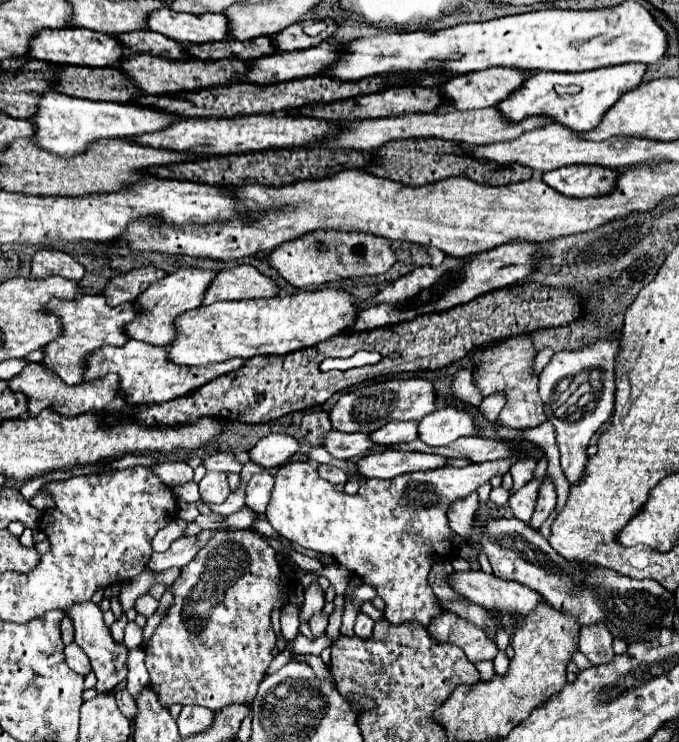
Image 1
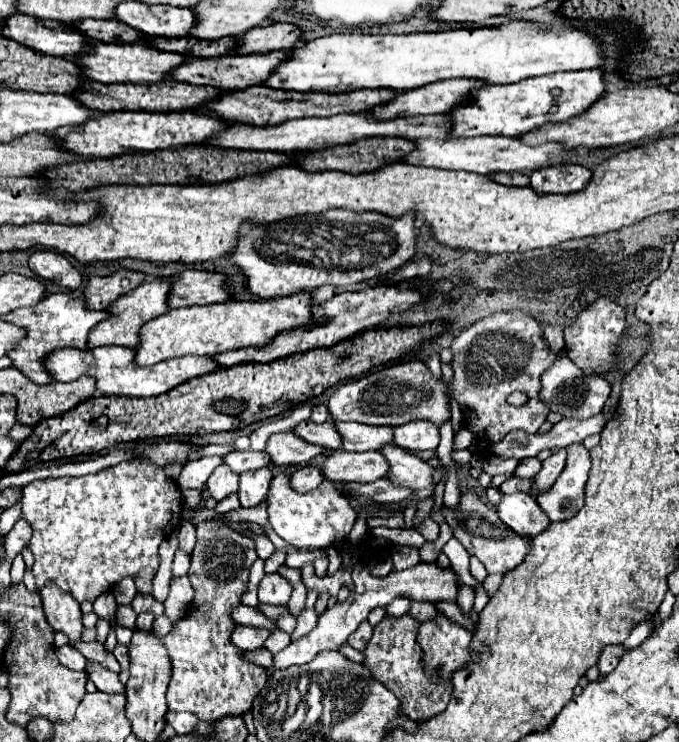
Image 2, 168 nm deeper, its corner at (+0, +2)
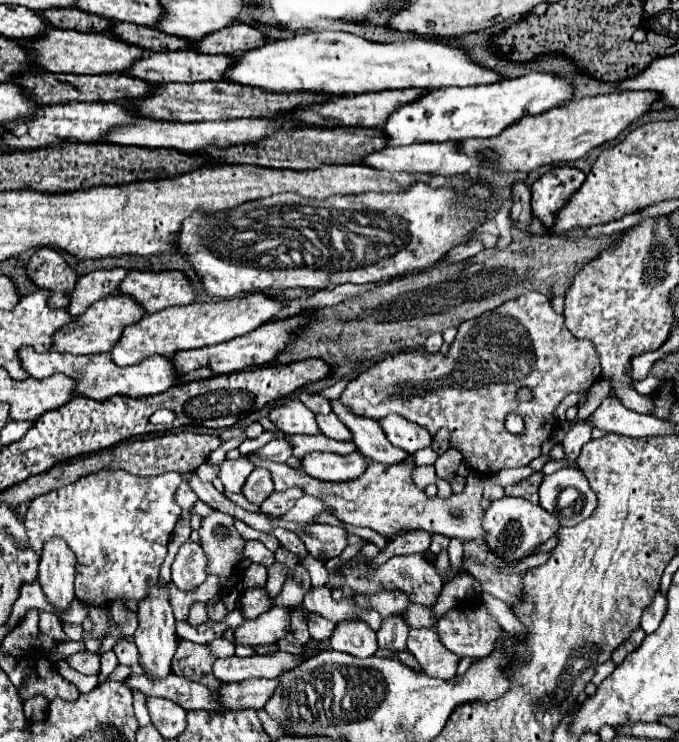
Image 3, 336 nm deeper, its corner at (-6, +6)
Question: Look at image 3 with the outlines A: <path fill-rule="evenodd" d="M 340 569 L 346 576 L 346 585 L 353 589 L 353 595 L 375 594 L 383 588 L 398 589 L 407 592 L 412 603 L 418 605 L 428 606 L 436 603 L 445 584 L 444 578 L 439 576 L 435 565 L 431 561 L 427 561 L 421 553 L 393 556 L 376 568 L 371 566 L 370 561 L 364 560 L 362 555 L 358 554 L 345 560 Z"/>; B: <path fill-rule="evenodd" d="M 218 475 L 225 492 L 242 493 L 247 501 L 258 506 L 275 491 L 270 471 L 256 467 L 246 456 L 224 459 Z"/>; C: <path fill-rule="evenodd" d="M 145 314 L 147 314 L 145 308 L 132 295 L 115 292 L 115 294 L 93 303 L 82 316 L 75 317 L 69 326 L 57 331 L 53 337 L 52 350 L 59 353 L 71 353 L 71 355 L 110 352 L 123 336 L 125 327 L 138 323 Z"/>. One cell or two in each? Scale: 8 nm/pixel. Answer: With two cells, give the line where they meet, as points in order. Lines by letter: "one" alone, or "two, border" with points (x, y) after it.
A: one
B: two, border (256, 468), (246, 477), (241, 489), (242, 492)
C: one

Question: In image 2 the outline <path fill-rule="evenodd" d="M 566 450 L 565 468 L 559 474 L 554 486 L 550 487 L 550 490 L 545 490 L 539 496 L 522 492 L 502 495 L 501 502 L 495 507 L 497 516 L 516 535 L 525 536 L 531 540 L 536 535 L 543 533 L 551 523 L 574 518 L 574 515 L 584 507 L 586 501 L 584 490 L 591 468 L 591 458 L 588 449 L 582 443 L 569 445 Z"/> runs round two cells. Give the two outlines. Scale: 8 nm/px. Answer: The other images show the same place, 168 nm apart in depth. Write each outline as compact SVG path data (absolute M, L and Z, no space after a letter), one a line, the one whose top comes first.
M582 443L569 445L565 468L550 490L545 490L536 501L552 523L568 521L579 513L585 503L585 485L591 468L588 449Z
M532 493L503 494L495 510L499 520L510 531L530 540L543 533L552 523Z

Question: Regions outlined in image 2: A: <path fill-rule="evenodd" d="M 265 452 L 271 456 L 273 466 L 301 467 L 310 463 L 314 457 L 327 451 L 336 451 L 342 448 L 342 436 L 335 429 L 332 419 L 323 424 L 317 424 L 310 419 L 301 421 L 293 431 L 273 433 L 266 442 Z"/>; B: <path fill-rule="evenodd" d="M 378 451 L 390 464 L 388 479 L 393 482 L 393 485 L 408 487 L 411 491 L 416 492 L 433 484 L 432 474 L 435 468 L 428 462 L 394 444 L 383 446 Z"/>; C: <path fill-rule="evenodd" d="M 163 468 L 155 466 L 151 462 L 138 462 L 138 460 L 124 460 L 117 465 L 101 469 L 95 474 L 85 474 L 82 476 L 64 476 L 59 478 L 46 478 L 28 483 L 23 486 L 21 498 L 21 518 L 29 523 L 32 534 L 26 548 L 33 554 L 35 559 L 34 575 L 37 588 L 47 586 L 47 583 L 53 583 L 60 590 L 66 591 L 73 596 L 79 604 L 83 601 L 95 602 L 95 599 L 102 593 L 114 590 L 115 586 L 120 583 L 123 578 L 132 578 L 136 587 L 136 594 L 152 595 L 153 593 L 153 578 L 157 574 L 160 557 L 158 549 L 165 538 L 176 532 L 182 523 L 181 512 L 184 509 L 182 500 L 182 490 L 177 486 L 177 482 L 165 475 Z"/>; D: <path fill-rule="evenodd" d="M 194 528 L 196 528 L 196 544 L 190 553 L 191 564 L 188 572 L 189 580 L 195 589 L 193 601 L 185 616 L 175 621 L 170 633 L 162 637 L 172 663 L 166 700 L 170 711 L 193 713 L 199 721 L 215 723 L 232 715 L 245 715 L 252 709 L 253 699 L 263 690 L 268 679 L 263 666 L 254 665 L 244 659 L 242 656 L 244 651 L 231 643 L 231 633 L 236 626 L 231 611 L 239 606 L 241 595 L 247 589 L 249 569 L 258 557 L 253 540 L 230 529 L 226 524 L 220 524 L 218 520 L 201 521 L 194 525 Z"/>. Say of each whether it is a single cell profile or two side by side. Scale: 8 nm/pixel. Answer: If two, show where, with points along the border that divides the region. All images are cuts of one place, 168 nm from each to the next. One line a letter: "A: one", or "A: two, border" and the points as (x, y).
A: two, border (291, 432), (308, 441), (325, 449)
B: one
C: one
D: one

